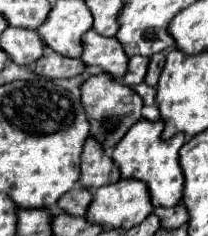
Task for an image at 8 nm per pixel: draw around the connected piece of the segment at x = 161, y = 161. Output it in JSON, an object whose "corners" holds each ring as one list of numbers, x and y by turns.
{"corners":[[140,119,116,145,116,149,112,151,112,159,114,163,118,163,122,177,134,177,148,185,152,203,156,207,158,205,174,207,184,193,184,173,182,173,180,155,178,155,180,147,184,145,184,133,176,133,170,139,162,139,162,131,164,131,164,121,152,123,152,121]]}

